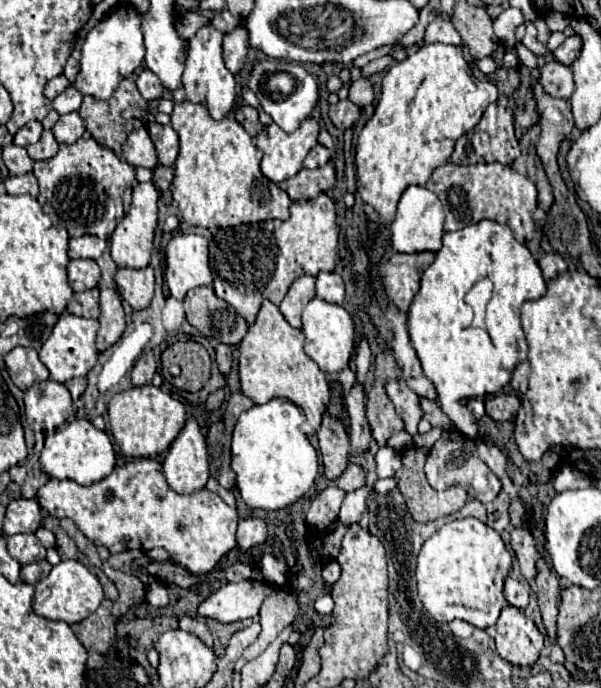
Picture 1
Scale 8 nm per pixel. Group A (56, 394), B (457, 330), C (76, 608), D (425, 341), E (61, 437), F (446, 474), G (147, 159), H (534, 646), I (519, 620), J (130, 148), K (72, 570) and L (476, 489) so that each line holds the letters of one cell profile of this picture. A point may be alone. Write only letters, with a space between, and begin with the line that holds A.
A
B D
C K
E
F L
G J
H I

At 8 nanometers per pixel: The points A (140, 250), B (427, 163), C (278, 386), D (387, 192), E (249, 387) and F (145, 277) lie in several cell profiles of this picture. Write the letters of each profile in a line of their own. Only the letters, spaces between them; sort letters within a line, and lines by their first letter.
A
B D
C E
F

